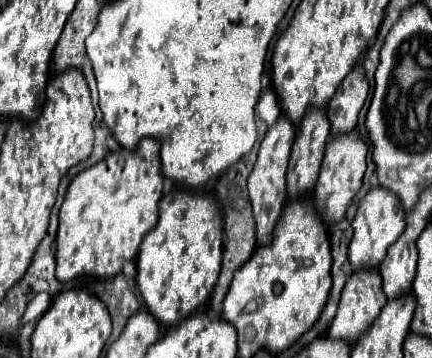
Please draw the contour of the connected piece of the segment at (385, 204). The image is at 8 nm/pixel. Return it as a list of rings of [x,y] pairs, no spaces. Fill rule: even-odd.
[[[383,186],[371,188],[365,198],[359,204],[359,210],[353,220],[353,238],[349,244],[349,264],[351,270],[365,270],[365,268],[377,268],[381,260],[387,254],[387,248],[399,238],[399,234],[405,228],[405,212],[401,208],[399,198],[391,192],[385,190]]]

